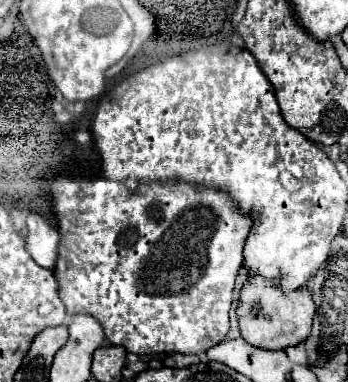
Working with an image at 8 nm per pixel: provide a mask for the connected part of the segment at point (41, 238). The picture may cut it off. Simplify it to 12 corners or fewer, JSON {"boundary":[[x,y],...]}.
{"boundary":[[28,215],[26,251],[54,269],[60,241],[56,225]]}

